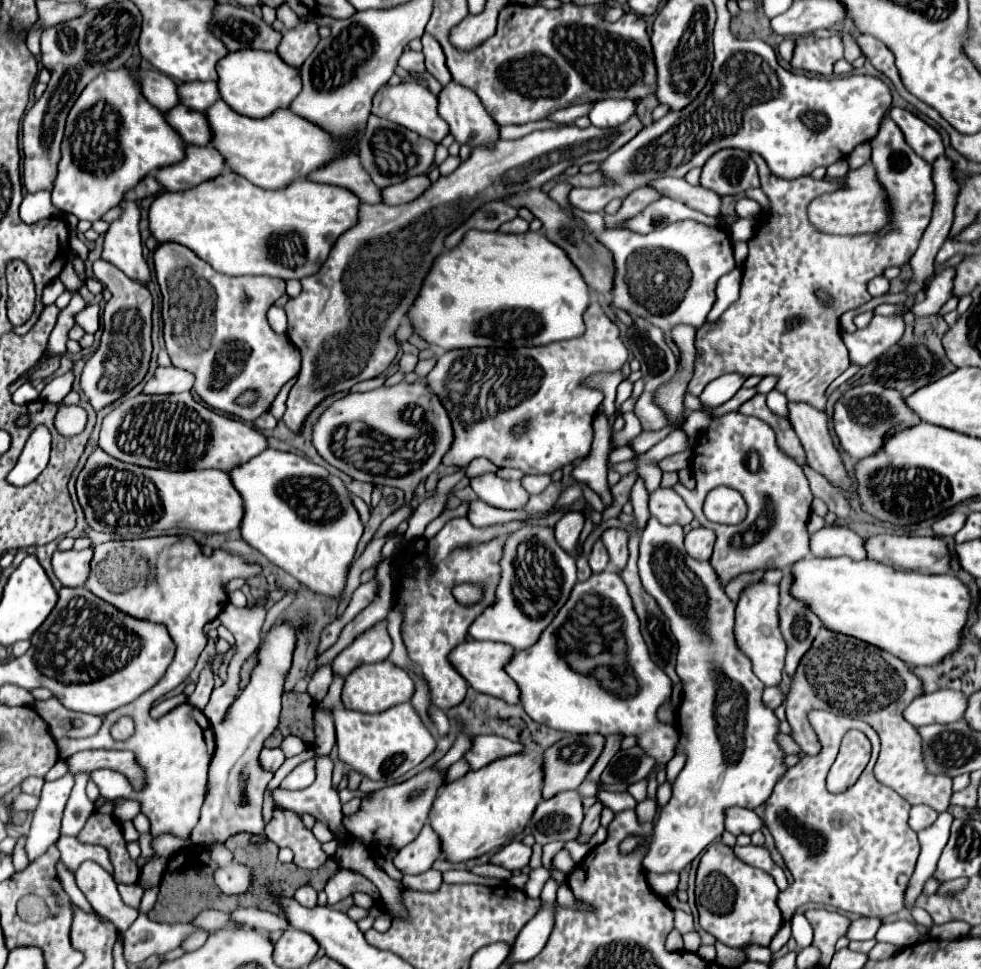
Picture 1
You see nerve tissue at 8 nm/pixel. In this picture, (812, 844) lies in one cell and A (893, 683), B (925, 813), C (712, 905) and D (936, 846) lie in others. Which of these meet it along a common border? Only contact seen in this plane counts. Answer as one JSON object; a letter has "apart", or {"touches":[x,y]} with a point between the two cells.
{"A":{"touches":[877,756]},"B":{"touches":[909,822]},"C":{"touches":[778,907]},"D":{"touches":[913,871]}}

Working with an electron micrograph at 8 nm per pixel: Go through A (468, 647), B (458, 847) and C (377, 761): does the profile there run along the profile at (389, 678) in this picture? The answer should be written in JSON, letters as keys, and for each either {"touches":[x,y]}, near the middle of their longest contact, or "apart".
{"A":"apart","B":"apart","C":{"touches":[374,713]}}

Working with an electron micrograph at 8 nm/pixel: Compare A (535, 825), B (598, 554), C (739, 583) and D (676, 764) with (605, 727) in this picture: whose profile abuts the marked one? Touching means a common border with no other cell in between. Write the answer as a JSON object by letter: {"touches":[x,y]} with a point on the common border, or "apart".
{"A":"apart","B":{"touches":[600,572]},"C":"apart","D":{"touches":[671,758]}}

